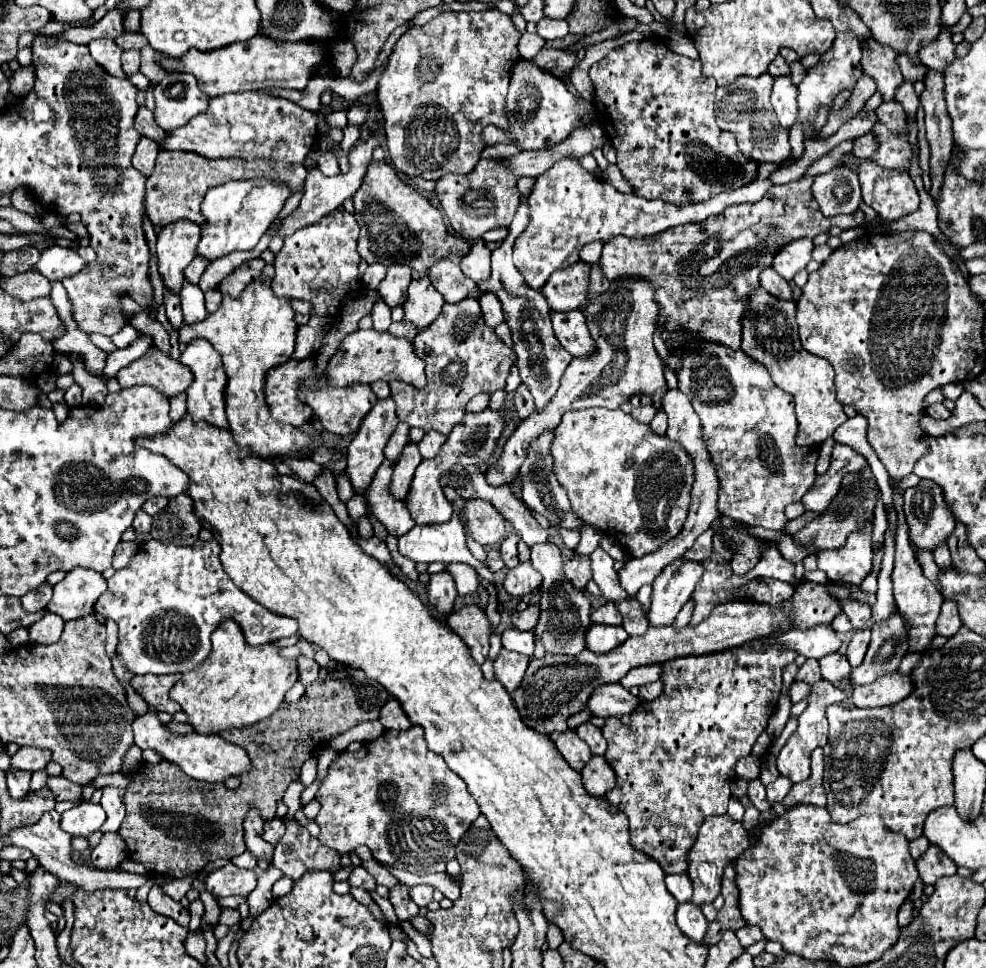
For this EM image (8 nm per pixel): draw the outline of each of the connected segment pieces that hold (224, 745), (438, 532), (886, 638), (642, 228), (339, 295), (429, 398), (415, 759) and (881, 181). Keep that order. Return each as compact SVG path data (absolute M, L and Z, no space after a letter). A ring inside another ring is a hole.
M148 711L140 717L134 719L134 743L140 749L152 749L156 751L162 759L170 763L178 763L178 767L200 781L226 781L228 777L236 775L240 777L242 771L250 767L250 759L246 757L246 751L220 735L198 735L198 733L188 733L188 735L178 735L170 731L154 711Z
M457 499L453 503L454 515L452 515L452 519L450 519L448 523L422 525L422 527L416 525L416 527L412 527L406 535L402 535L402 537L398 539L398 549L400 549L400 553L402 553L404 557L412 559L414 563L434 563L434 561L440 561L440 563L454 563L454 561L468 563L468 565L472 565L472 567L478 571L480 577L488 580L497 587L494 574L486 569L486 565L482 565L480 561L476 561L474 555L470 553L470 549L466 547L466 535L464 535L464 527L462 527L460 515L458 515L458 511L464 507L465 502L464 499Z
M894 609L888 621L872 623L870 631L872 641L868 653L862 665L852 669L850 685L866 685L880 675L896 671L902 657L906 655L906 643L910 641L910 635L906 635L906 623L902 623L902 615L898 615L898 609Z
M562 159L536 179L536 185L530 193L530 223L514 243L514 265L518 271L522 271L532 289L542 289L554 271L578 261L578 253L586 243L608 243L618 235L640 239L676 225L700 223L714 213L722 213L728 205L754 203L762 199L770 187L770 179L760 179L732 193L720 193L706 203L678 207L660 199L648 201L638 195L620 193L610 183L588 173L578 159Z
M338 211L336 215L326 215L318 223L296 231L284 239L284 247L276 255L276 275L272 279L272 291L276 297L296 297L306 299L314 305L314 315L338 313L344 307L348 285L360 285L358 265L360 255L356 251L358 243L358 223L352 213Z
M462 299L462 303L444 303L442 313L438 319L426 327L418 337L414 337L414 351L416 355L426 363L426 387L416 389L408 383L390 383L392 399L396 403L396 415L400 421L420 427L424 431L438 431L438 433L450 433L454 425L462 423L464 407L466 403L478 395L478 393L494 393L506 385L506 377L510 373L510 367L516 365L516 355L510 347L506 347L500 337L494 333L492 327L486 327L482 319L482 309L478 307L476 299Z
M412 725L408 731L384 731L376 741L364 743L358 751L342 751L328 767L314 799L322 805L316 823L320 825L320 841L340 853L350 853L366 845L374 859L416 875L444 873L446 863L454 859L454 847L466 833L470 823L480 815L480 807L468 793L466 783L444 763L444 759L428 751L422 727Z
M848 153L840 159L842 163L856 163L858 165L858 173L860 173L860 187L862 187L862 199L866 205L870 205L884 221L898 221L910 213L914 213L920 205L920 197L916 191L914 181L910 179L910 175L902 173L902 171L886 171L882 167L878 167L874 161L870 159L858 159L854 157L854 153Z

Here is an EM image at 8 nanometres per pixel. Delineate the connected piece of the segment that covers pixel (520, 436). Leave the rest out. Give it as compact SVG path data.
M618 279L618 283L612 283L606 291L606 295L600 295L600 299L592 299L584 305L584 315L586 315L586 323L588 323L588 331L592 335L592 339L596 341L598 351L594 351L594 355L588 355L586 359L578 359L574 357L568 367L566 373L562 377L560 389L554 395L554 399L542 409L536 411L534 415L526 417L514 431L514 435L508 439L502 457L490 467L490 471L486 473L486 481L490 485L506 485L510 479L514 479L518 475L518 467L522 465L522 459L526 457L526 447L546 429L554 429L562 415L566 411L574 411L574 409L588 409L588 407L606 407L606 409L618 409L622 403L626 403L630 397L634 395L650 395L654 399L654 405L660 407L660 399L666 393L666 379L662 373L662 361L654 349L652 343L652 335L656 331L658 325L658 303L654 303L654 287L650 287L648 283L642 283L642 279Z

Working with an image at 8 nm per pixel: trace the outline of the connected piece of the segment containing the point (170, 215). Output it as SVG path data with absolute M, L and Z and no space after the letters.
M160 151L156 157L154 173L146 181L146 197L144 209L154 227L166 227L178 219L188 219L192 223L202 223L200 203L210 187L220 183L228 183L234 179L254 179L254 177L272 177L284 179L294 191L298 191L306 181L306 169L302 163L294 163L294 167L286 167L286 163L266 163L266 159L244 161L244 159L206 159L198 153L190 151Z

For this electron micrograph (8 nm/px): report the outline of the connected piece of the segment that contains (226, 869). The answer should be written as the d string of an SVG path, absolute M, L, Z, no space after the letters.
M226 863L224 867L212 871L206 879L206 891L214 897L228 897L228 895L242 895L248 897L256 889L256 873L248 869L240 869L234 863Z

